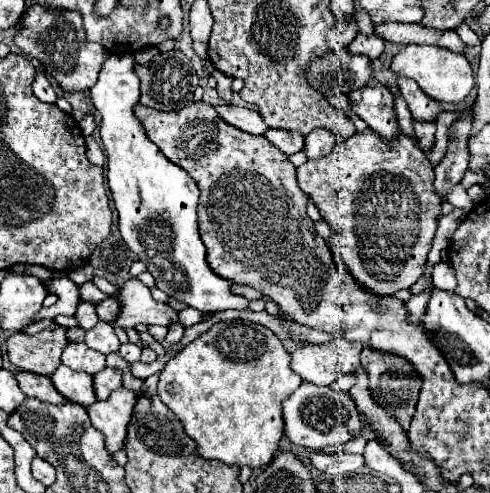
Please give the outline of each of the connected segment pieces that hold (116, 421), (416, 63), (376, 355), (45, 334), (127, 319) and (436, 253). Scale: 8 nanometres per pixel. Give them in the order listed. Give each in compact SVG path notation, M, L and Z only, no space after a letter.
M118 388L106 400L88 406L92 426L104 434L104 444L110 454L122 450L124 446L126 428L134 404L136 404L136 394L126 388Z
M408 44L404 46L390 62L390 70L396 76L410 78L414 80L420 90L430 96L432 100L438 102L450 102L450 104L460 104L464 98L470 94L474 86L474 72L470 68L470 62L464 54L438 48L438 46L420 46L420 44Z
M364 348L362 350L362 366L368 372L370 392L376 398L376 402L384 410L394 414L404 428L408 428L410 420L414 416L414 408L416 408L416 402L418 402L420 386L422 386L422 382L420 382L416 370L412 368L412 364L408 360L396 356L396 354L384 354L384 352L376 352L372 348Z
M64 326L54 330L46 328L34 336L18 332L8 338L8 358L20 370L50 376L60 364L60 356L66 344L68 340Z
M136 278L120 286L120 300L124 302L122 314L116 320L120 328L134 328L138 324L158 324L170 326L178 320L178 312L168 304L156 302L150 290Z
M454 208L452 214L440 216L438 230L436 230L436 236L434 236L434 244L432 244L432 250L428 254L428 268L426 268L424 276L430 276L432 274L432 266L436 262L440 262L440 250L450 244L450 238L454 234L454 230L460 226L460 222L464 220L464 216L466 216L466 212L462 208Z

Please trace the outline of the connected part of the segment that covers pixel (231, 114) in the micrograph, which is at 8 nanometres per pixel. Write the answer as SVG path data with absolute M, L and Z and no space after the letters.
M228 104L228 106L216 106L216 112L230 126L236 126L236 128L250 132L250 134L256 134L256 136L264 134L264 130L268 128L264 124L262 116L256 110L250 110L250 108L240 108L240 106Z

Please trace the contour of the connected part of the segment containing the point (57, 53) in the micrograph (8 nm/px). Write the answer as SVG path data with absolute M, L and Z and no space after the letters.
M32 6L32 10L22 16L16 34L16 46L20 46L28 56L44 64L46 74L52 76L52 80L56 80L56 84L70 94L90 90L98 80L100 66L108 58L108 52L100 44L92 44L86 40L82 16L78 12L44 10L40 6Z

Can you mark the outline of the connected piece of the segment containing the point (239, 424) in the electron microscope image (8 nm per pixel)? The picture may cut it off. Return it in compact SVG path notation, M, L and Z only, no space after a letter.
M232 320L232 322L216 322L214 326L210 326L204 334L200 334L196 340L192 340L178 356L174 356L162 370L160 382L158 382L158 396L162 398L164 404L168 404L168 408L172 408L172 412L180 418L180 422L184 424L186 434L198 444L198 452L204 458L214 458L220 460L228 466L250 466L250 468L260 468L270 464L270 460L274 458L276 450L278 450L278 442L284 436L284 420L282 420L282 400L288 398L298 386L302 384L300 376L296 376L290 370L290 352L284 348L284 344L274 336L274 332L270 332L266 326L256 324L256 322L244 322L244 320Z

